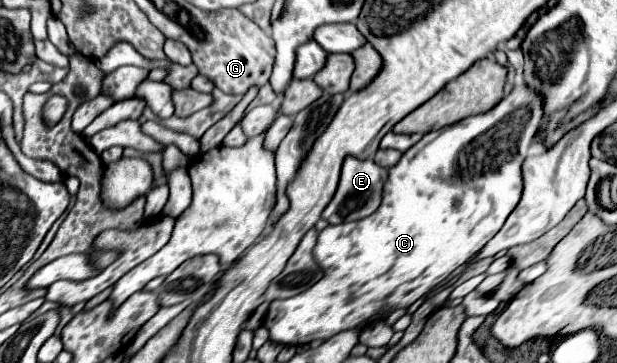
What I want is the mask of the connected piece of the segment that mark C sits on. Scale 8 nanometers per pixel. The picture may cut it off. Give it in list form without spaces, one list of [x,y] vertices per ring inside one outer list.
[[[519,85],[491,111],[425,134],[403,153],[397,167],[389,169],[381,207],[373,215],[351,223],[327,225],[319,233],[313,257],[325,275],[289,299],[271,301],[263,319],[263,327],[269,329],[269,341],[279,345],[307,345],[315,339],[325,341],[343,329],[363,323],[381,309],[409,307],[459,265],[469,261],[501,229],[519,203],[521,165],[539,125],[541,99],[537,99],[529,87]]]

